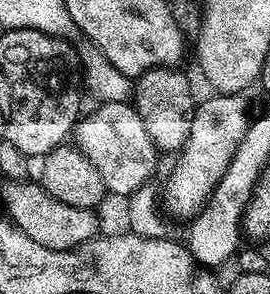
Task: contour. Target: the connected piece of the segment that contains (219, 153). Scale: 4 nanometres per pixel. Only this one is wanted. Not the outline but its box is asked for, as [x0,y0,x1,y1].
[168,94,250,216]

